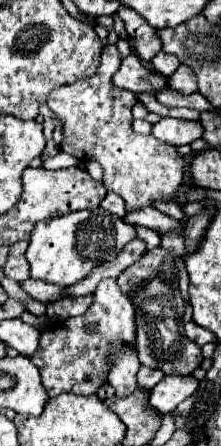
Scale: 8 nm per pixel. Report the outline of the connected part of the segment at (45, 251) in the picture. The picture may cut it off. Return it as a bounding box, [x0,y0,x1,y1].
[26,209,136,285]

